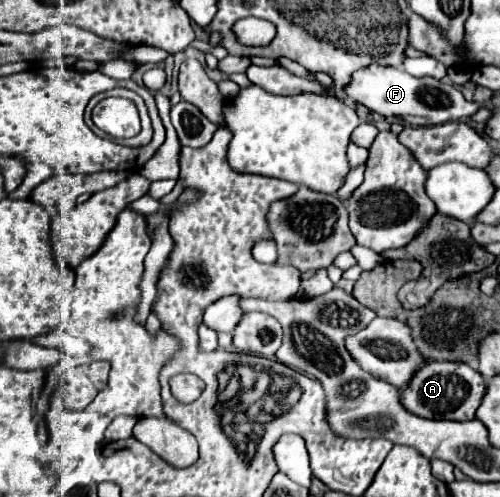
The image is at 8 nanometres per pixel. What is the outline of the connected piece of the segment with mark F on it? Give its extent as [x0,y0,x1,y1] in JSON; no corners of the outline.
[347,65,481,125]

